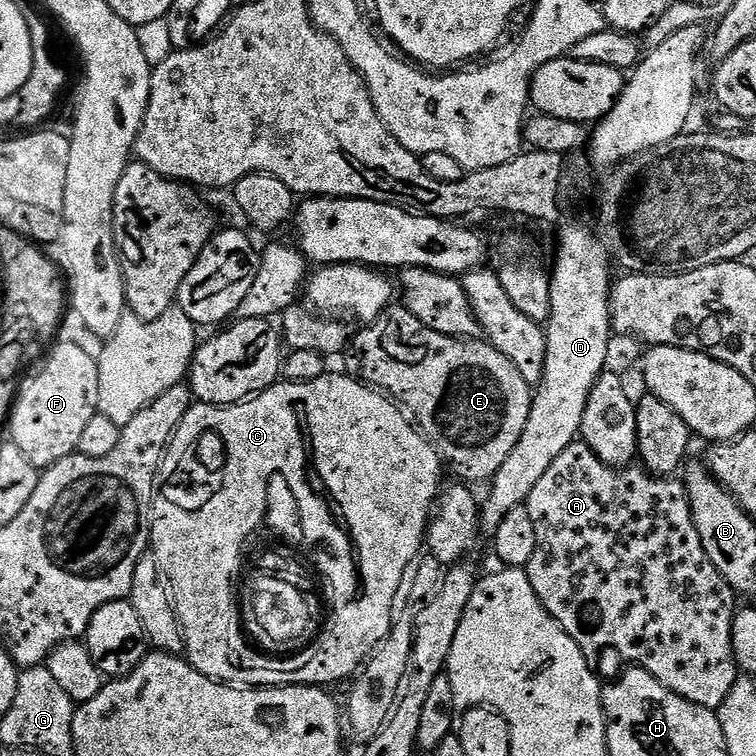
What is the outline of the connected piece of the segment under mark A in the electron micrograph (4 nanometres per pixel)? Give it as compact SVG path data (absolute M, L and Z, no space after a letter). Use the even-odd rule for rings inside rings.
M577 442L566 446L558 458L550 465L550 470L542 474L538 486L530 490L526 506L530 510L530 519L534 521L534 531L538 543L534 546L534 554L530 558L526 569L530 578L530 586L534 586L534 594L546 606L546 610L556 619L558 626L584 652L584 655L592 658L595 652L604 652L607 648L613 648L621 652L628 659L629 665L637 668L645 668L662 686L666 686L674 694L686 698L703 708L718 710L722 702L726 702L726 694L730 694L730 688L734 686L738 675L738 665L734 654L734 642L732 631L734 630L734 618L738 611L738 593L736 589L722 578L718 566L710 562L710 554L706 554L706 546L702 546L702 538L698 538L698 526L694 526L694 514L690 510L690 498L684 489L683 479L669 478L666 476L653 476L651 472L640 466L616 466L606 463L590 446Z

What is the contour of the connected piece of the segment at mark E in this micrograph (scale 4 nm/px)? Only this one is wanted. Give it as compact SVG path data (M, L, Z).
M403 306L385 308L378 319L361 328L364 329L353 335L346 352L348 364L353 368L349 369L363 383L403 405L441 457L456 467L461 481L491 481L498 470L502 470L502 462L510 458L510 450L518 446L518 438L522 438L522 430L526 430L526 418L530 418L534 388L518 374L518 366L483 339L459 340L438 334L438 330L430 330L430 326L422 326L422 322Z

